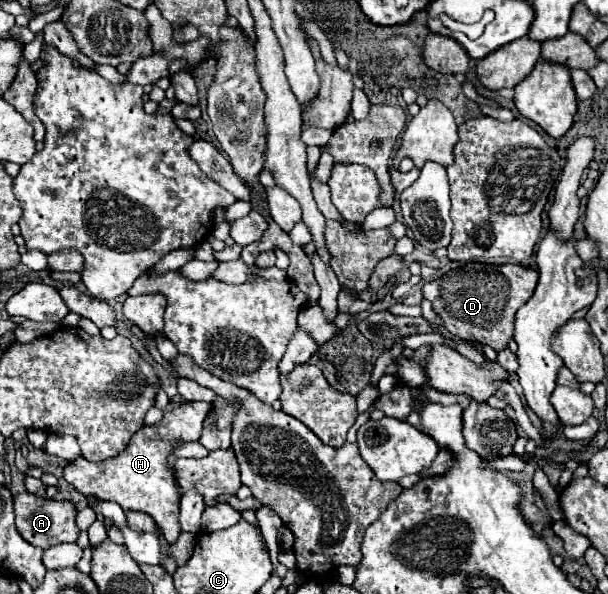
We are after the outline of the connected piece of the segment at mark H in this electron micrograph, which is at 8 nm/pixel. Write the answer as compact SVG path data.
M209 402L179 404L173 410L167 410L161 422L153 426L141 426L119 456L107 458L103 462L89 462L79 456L73 462L67 462L67 466L63 468L63 478L85 496L91 494L101 500L113 500L123 510L147 512L163 530L167 542L173 544L181 532L179 494L173 484L173 476L165 464L165 458L171 452L171 440L199 440L201 424L209 410Z

